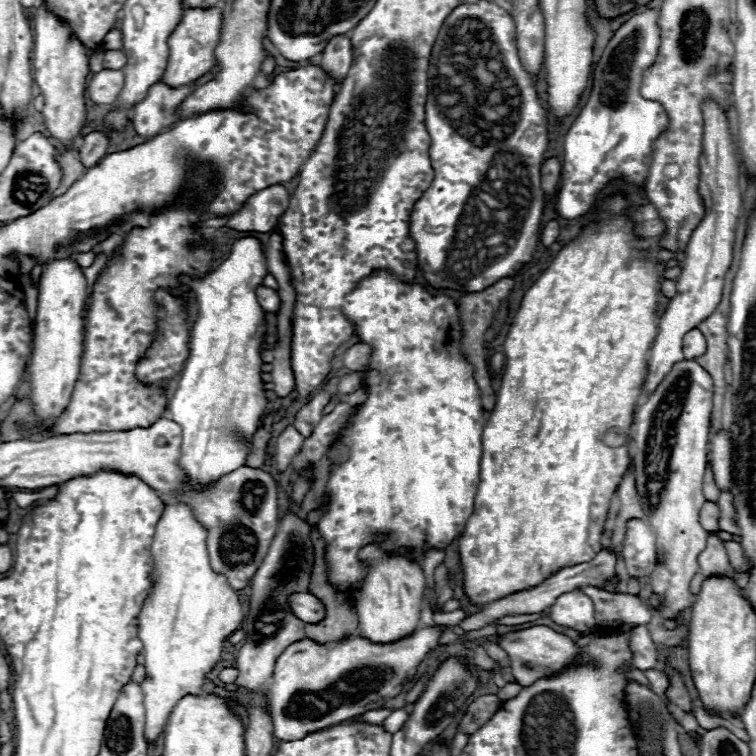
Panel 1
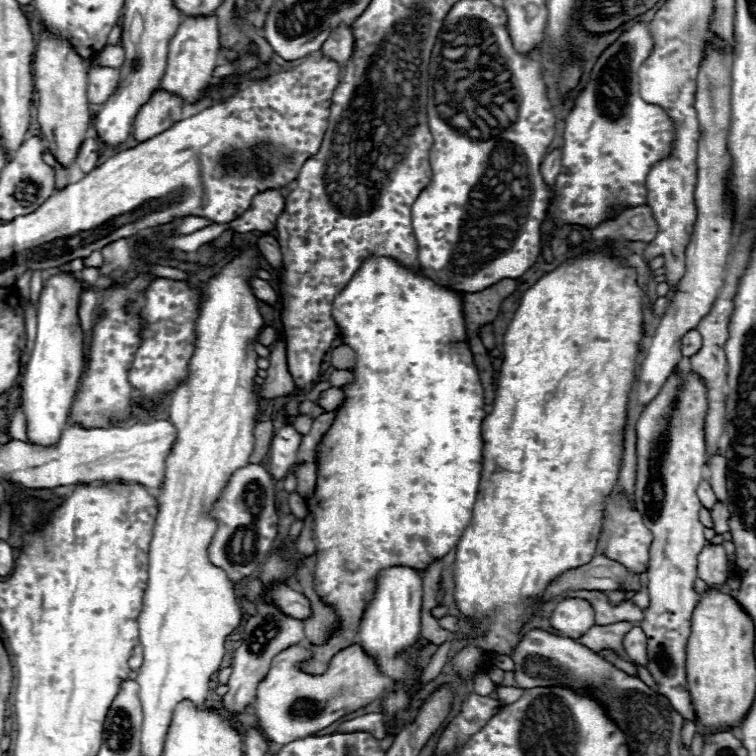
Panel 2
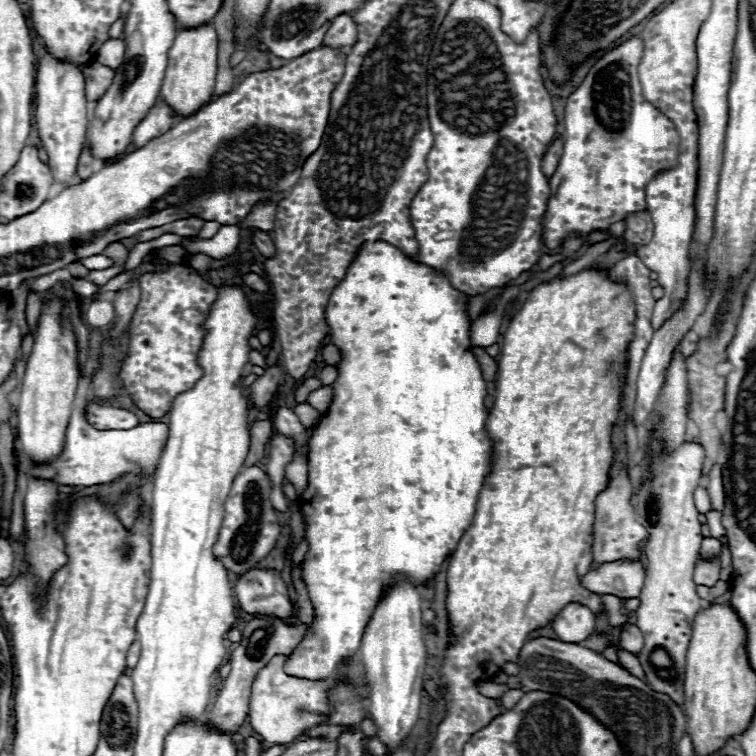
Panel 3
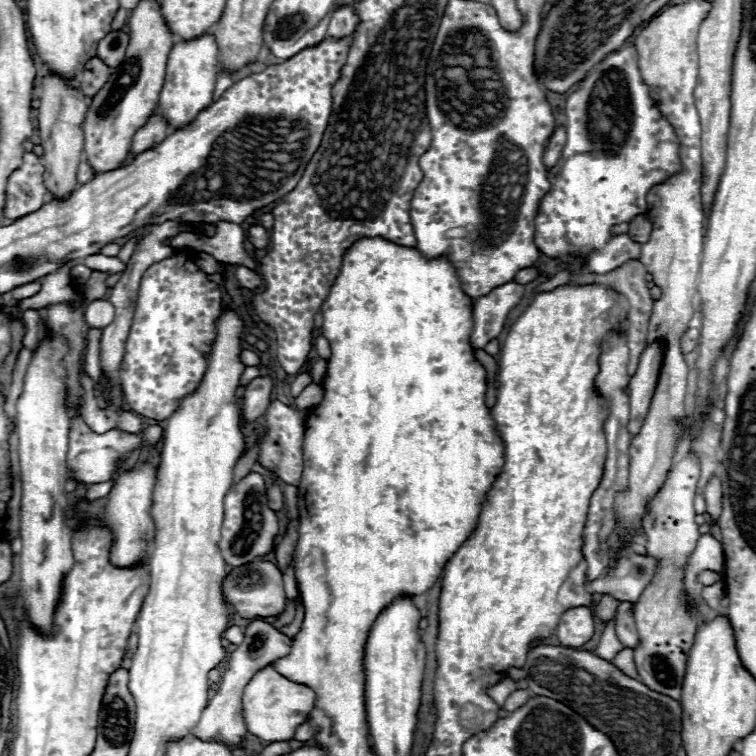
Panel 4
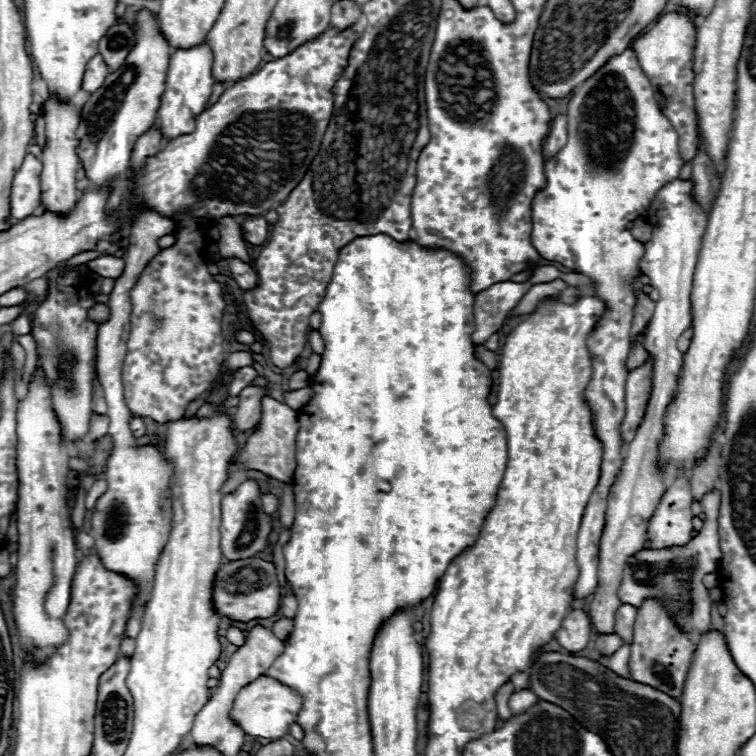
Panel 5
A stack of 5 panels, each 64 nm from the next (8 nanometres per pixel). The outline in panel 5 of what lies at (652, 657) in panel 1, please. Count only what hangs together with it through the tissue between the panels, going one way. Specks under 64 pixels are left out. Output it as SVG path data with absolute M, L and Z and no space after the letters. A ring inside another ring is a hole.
M622 604L616 610L616 624L614 632L626 642L632 644L632 632L634 632L634 618L636 618L636 608L630 604Z

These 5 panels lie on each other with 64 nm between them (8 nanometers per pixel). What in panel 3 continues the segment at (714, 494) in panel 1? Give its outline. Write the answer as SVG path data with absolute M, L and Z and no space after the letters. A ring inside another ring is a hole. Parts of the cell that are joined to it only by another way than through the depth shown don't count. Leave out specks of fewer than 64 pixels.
M698 486L698 488L696 488L694 502L696 502L696 508L698 508L698 512L702 512L702 514L706 514L706 512L710 512L710 510L712 510L712 504L710 504L708 490L706 490L706 488L702 488L702 486Z

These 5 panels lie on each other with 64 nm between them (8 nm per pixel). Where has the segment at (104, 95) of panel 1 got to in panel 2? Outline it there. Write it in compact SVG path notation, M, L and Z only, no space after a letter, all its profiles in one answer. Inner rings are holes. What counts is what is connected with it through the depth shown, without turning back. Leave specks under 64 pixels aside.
M88 68L88 102L104 104L118 86L118 76L120 72L116 68Z

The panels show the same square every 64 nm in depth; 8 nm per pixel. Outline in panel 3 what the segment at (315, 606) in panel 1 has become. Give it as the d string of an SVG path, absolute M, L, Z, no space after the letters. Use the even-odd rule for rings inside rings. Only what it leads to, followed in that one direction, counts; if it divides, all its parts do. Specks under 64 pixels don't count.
M248 570L234 584L236 600L246 612L274 614L278 618L290 618L298 614L298 608L288 596L288 588L276 570Z

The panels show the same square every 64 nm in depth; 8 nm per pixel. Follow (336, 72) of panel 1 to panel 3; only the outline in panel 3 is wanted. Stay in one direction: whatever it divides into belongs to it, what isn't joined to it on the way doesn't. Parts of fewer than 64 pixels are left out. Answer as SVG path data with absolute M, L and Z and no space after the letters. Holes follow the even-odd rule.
M348 14L334 18L332 26L326 32L324 46L330 48L352 48L356 44L356 24Z

